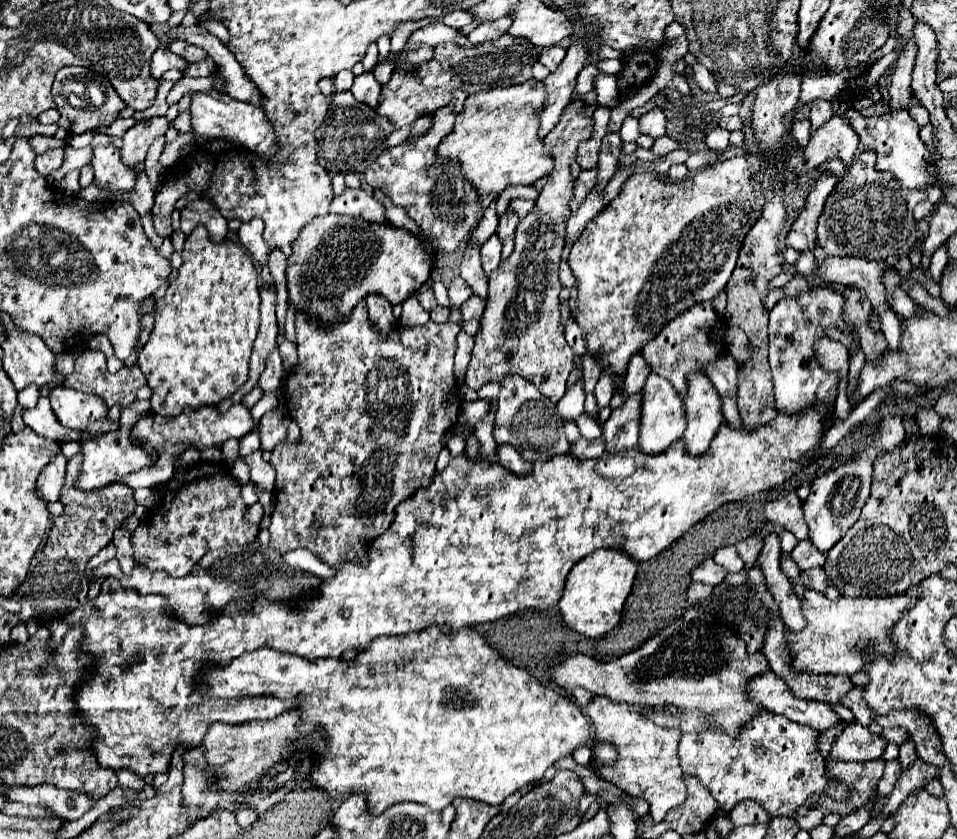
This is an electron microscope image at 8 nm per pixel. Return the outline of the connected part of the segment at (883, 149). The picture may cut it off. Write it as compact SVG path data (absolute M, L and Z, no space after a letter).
M897 110L885 116L877 116L877 118L865 118L857 126L861 144L877 154L877 170L891 172L903 186L909 186L909 188L921 188L921 186L935 184L933 178L925 172L929 154L927 154L927 146L921 142L917 132L919 132L919 126L909 116L909 110Z

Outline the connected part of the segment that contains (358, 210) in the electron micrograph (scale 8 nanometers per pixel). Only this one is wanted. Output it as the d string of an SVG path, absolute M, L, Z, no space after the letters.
M347 188L341 196L335 196L329 206L329 212L341 214L341 216L363 218L367 222L385 224L385 210L383 210L381 202L377 202L373 196L365 194L361 188L359 190Z

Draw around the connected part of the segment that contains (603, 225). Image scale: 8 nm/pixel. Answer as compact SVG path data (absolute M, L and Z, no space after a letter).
M761 152L741 154L673 184L659 180L653 172L635 172L625 180L615 200L585 226L579 242L571 248L569 266L577 278L575 322L583 332L585 354L603 366L595 386L599 408L609 406L609 400L617 392L613 376L625 376L631 356L637 354L645 342L657 336L657 332L675 316L699 302L713 300L717 292L727 286L747 232L761 218L765 200L773 196L769 194L773 182L769 182L767 176L759 176L765 164Z

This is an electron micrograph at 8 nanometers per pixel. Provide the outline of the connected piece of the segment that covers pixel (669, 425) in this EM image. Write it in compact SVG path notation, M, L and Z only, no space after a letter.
M649 374L645 380L645 386L641 390L641 430L639 430L639 452L653 456L665 452L671 444L679 442L683 438L683 432L687 428L683 400L673 392L673 386L669 380Z

